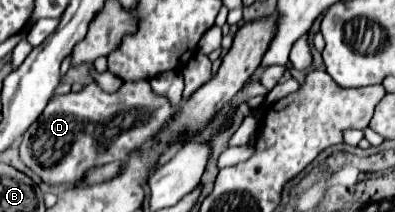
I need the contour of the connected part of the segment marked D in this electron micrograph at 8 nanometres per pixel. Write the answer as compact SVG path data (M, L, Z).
M137 80L137 82L125 82L117 92L109 94L101 90L95 82L87 84L81 92L69 92L69 94L57 94L49 100L45 106L43 114L29 126L29 130L23 134L21 146L19 146L19 156L21 162L37 174L45 184L57 186L77 186L83 182L85 174L91 168L105 166L115 160L127 160L127 156L141 146L149 144L153 138L157 138L163 128L177 116L179 106L173 106L169 98L159 96L151 90L147 80Z

